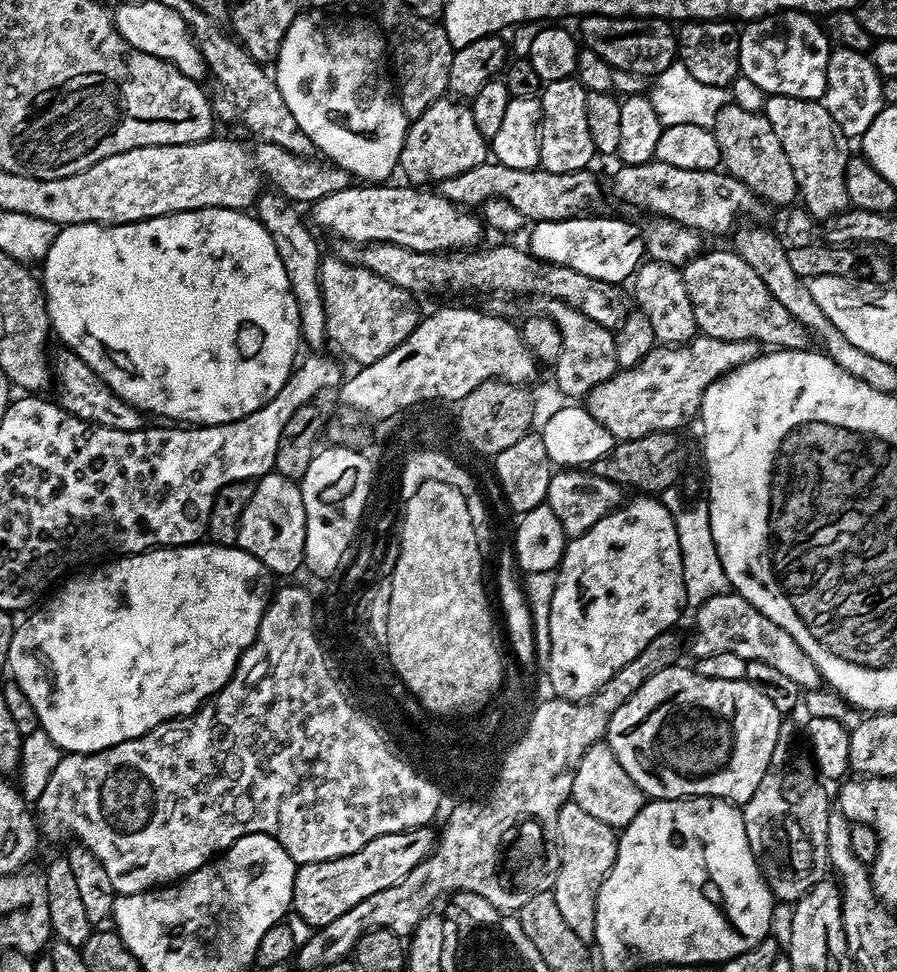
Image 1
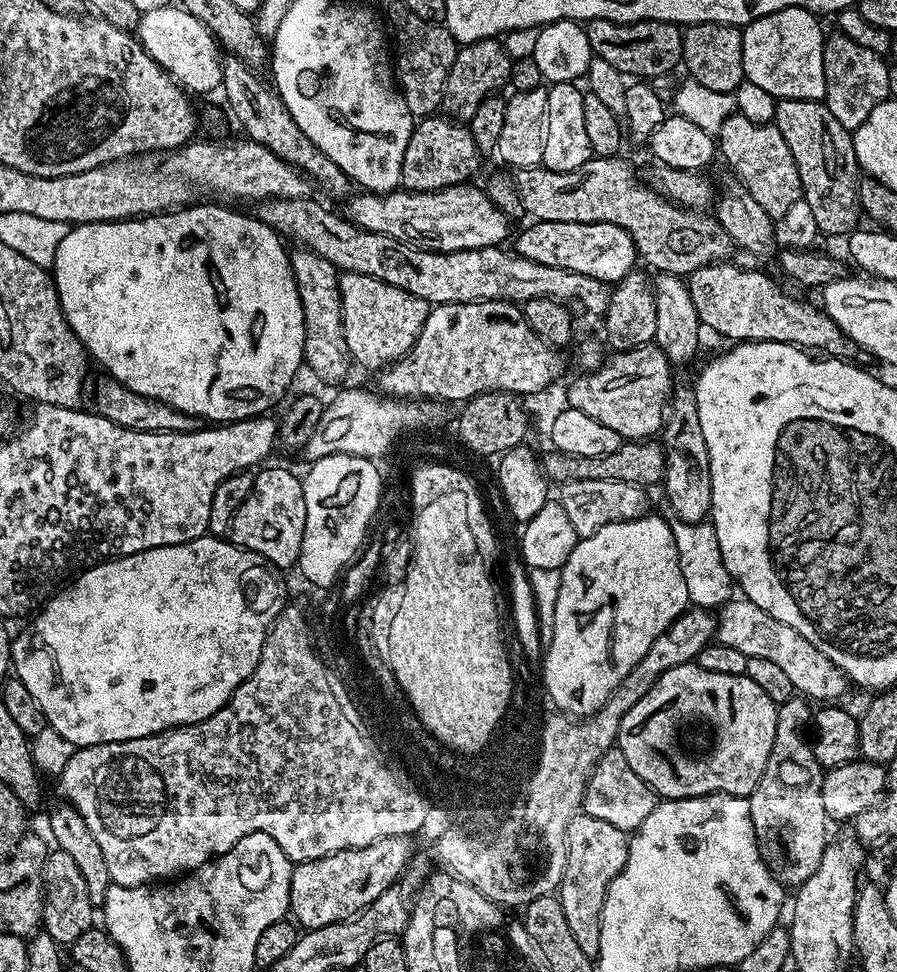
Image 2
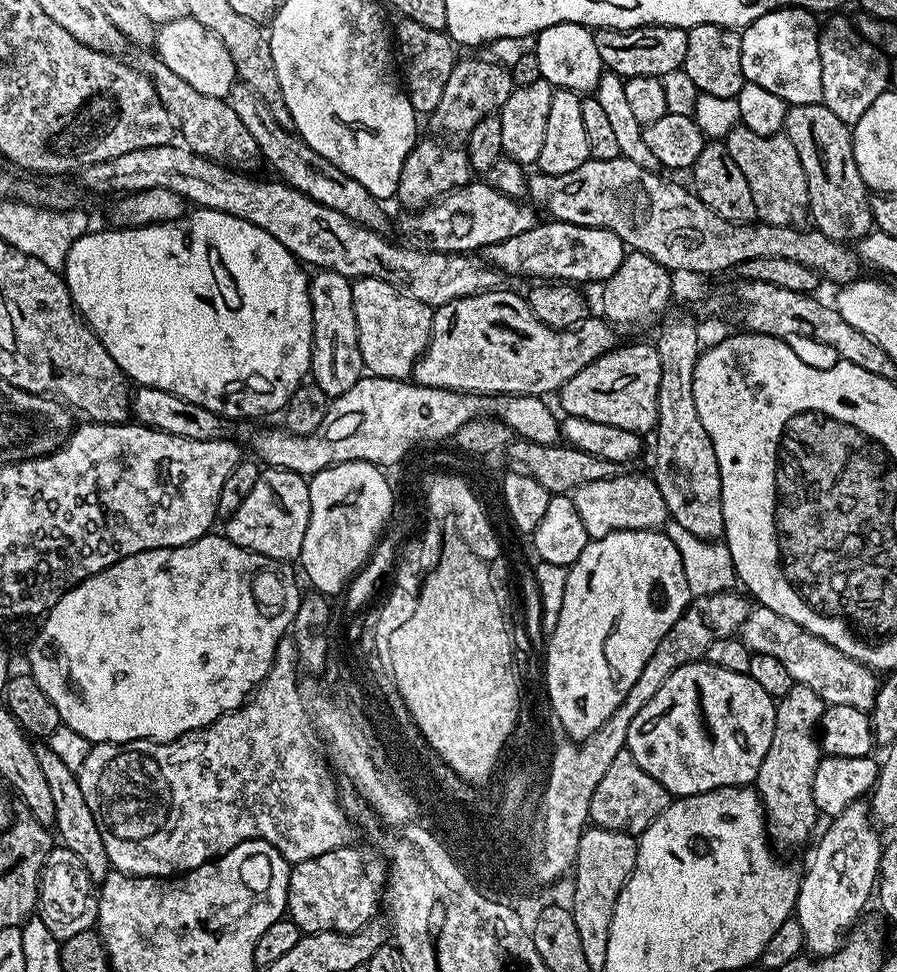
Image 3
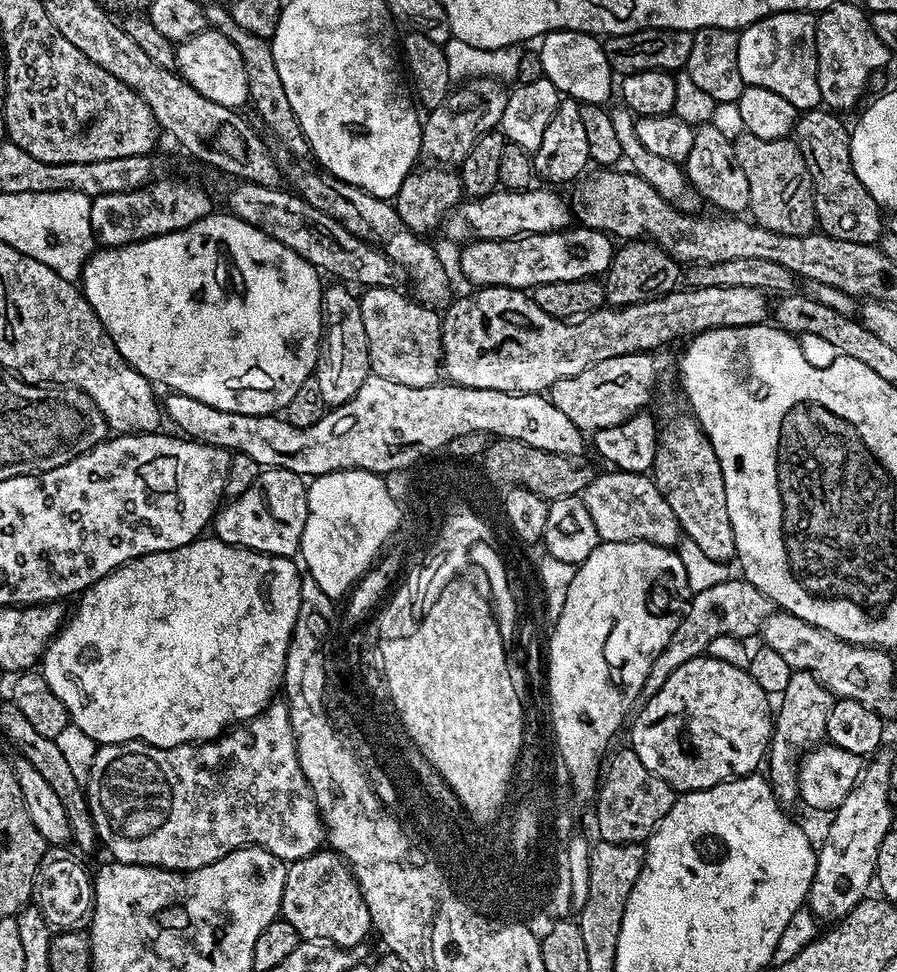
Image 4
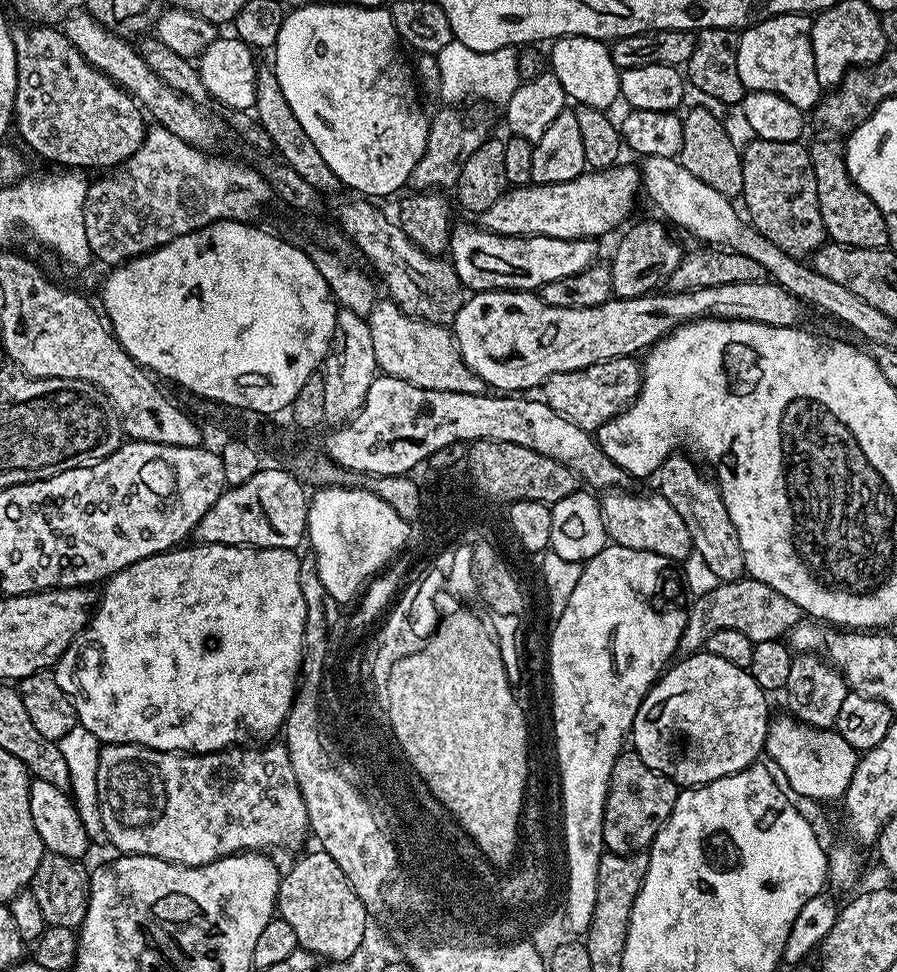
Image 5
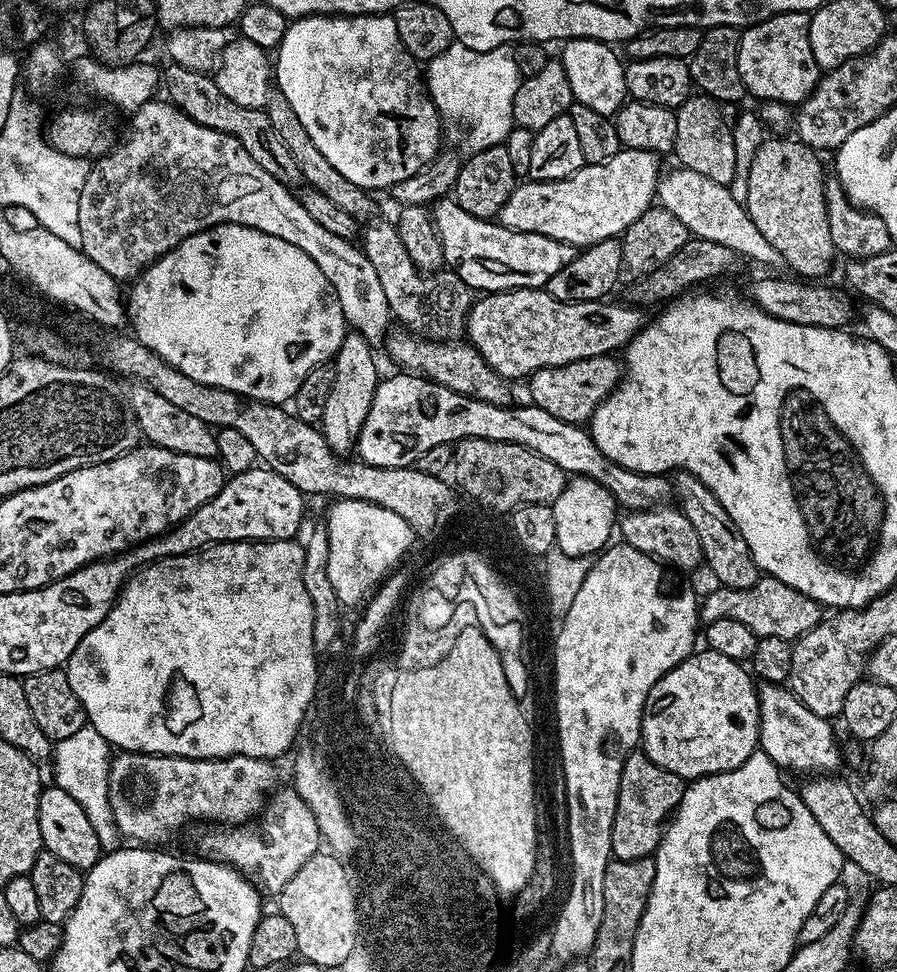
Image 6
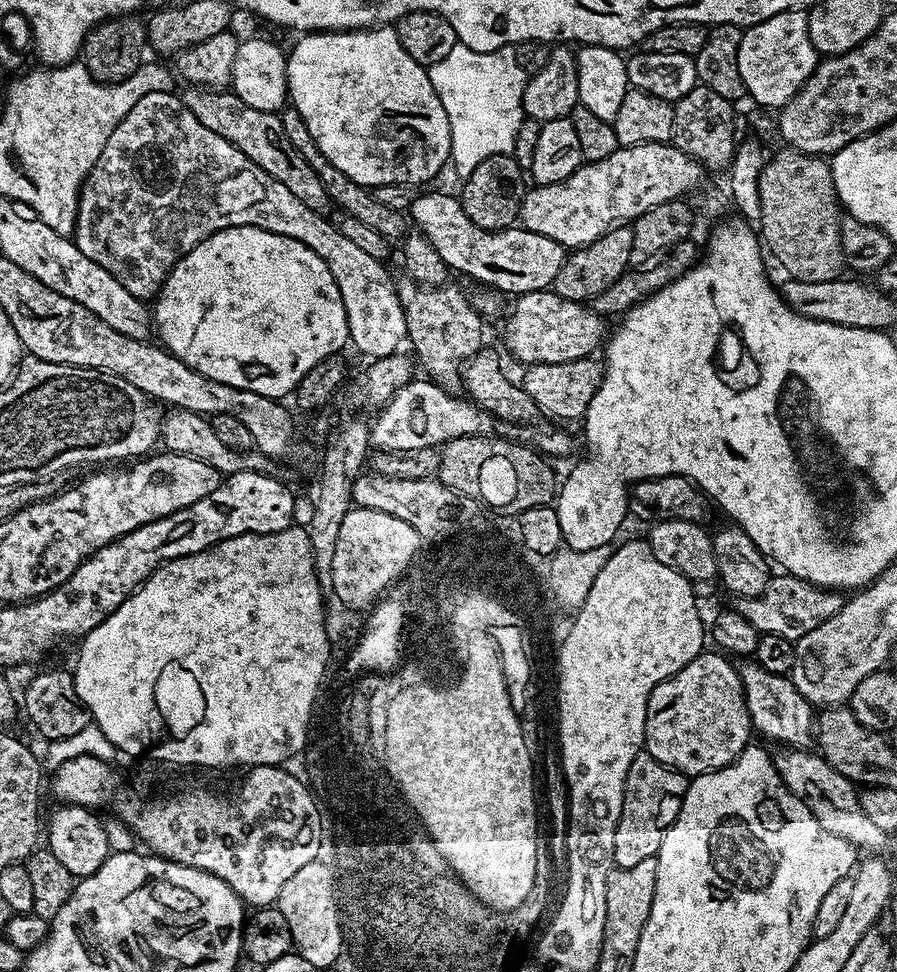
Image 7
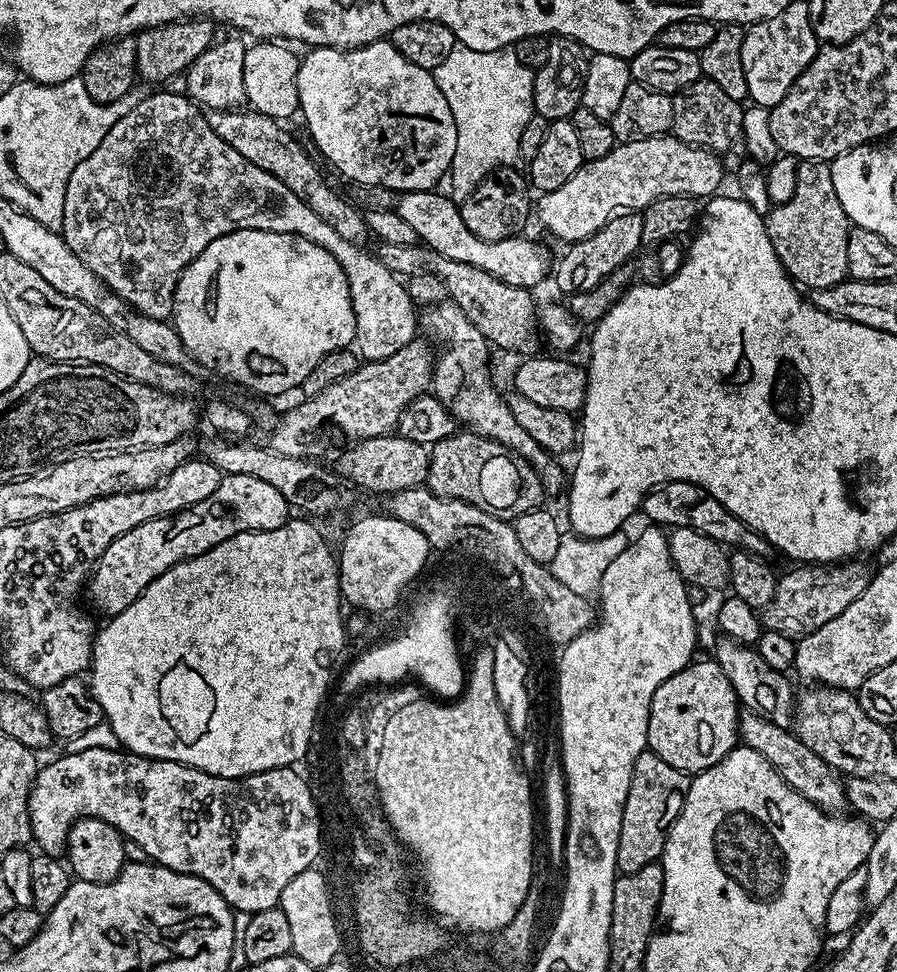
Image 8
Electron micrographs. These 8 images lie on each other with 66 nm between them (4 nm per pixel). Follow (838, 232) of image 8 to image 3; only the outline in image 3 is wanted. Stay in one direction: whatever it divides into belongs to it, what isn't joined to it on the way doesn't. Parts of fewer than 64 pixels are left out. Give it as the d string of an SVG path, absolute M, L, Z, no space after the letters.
M737 126L728 133L726 143L730 158L734 158L734 162L738 162L738 170L746 174L757 217L765 224L795 225L796 212L803 213L807 209L808 187L806 170L802 170L802 158L798 158L794 142L783 134L763 137L746 127Z

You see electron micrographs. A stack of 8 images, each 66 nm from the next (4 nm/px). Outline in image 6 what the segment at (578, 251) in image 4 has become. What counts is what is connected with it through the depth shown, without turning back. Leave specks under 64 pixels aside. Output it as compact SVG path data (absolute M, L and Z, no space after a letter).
M455 198L437 200L430 208L432 221L442 238L445 265L480 294L509 292L515 288L544 288L566 262L575 260L577 245L567 244L542 234L503 228L495 219L483 220L466 214Z

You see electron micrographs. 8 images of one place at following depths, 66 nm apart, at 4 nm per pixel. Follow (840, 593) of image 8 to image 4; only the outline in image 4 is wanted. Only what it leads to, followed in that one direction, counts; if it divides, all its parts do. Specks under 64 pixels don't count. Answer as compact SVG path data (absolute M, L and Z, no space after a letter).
M729 578L715 584L715 586L695 593L685 607L682 622L671 635L666 649L658 654L650 668L646 682L640 691L643 701L653 697L665 685L666 679L679 666L692 661L696 656L703 655L714 638L738 637L740 639L753 639L763 631L764 620L772 616L774 605L772 600L766 598L752 583L743 578Z

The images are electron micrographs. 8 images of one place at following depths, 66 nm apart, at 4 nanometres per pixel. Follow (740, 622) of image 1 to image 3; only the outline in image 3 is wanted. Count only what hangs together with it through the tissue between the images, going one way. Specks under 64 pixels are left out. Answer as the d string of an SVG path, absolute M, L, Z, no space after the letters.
M756 606L745 618L738 636L752 652L778 658L778 662L786 666L793 682L810 686L814 694L824 699L825 705L854 706L858 710L871 713L876 701L877 673L854 658L842 654L842 650L830 646L830 642L810 634L810 630L798 626L798 622L790 622L790 618L774 614L774 610Z

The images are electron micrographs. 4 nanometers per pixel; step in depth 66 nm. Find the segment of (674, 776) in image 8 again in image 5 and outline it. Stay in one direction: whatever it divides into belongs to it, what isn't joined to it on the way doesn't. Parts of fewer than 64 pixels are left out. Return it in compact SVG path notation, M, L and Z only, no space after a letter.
M635 750L621 752L614 762L606 794L602 826L605 849L614 854L629 856L632 852L651 848L658 830L662 830L674 810L677 791L678 785L674 781L650 770L650 766L642 762Z

